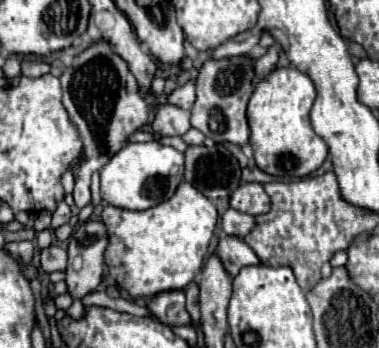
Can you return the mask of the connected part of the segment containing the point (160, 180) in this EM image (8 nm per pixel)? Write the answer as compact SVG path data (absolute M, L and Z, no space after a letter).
M157 141L127 143L101 169L101 197L121 209L149 209L175 193L183 181L183 161L183 153Z

